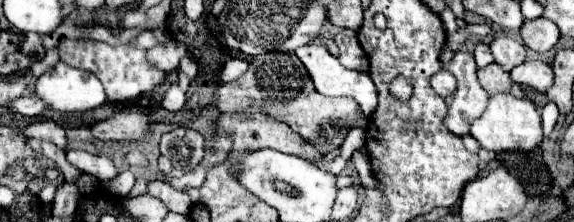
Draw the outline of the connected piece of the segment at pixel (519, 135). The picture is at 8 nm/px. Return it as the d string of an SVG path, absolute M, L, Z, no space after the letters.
M496 94L490 98L486 112L474 120L470 134L480 142L482 148L492 152L506 152L506 150L524 150L530 152L542 142L542 118L536 106L528 98L514 98L512 94Z

